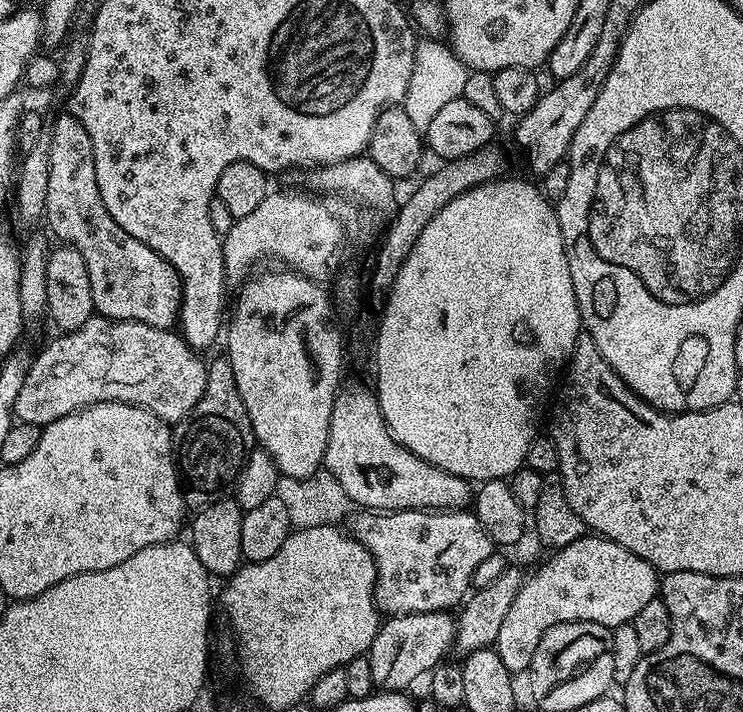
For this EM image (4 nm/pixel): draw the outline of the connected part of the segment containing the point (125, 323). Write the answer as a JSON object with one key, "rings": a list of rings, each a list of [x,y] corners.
{"rings":[[[93,314],[78,330],[66,332],[57,335],[57,337],[57,340],[50,341],[40,353],[35,353],[32,367],[28,369],[28,373],[24,376],[22,391],[18,393],[16,411],[14,413],[15,419],[21,424],[39,424],[43,426],[54,422],[58,418],[62,418],[66,414],[74,414],[78,410],[88,408],[91,404],[97,404],[98,402],[126,402],[127,404],[137,404],[140,408],[148,408],[156,416],[160,416],[166,421],[179,422],[184,419],[186,414],[190,414],[190,410],[198,402],[198,398],[202,398],[202,394],[206,390],[208,364],[205,361],[200,361],[196,357],[199,355],[185,342],[179,331],[146,326],[137,320],[111,320],[108,316]]]}

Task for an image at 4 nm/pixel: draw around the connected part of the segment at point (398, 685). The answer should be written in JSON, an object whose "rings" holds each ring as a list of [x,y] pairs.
{"rings":[[[446,610],[388,616],[381,623],[380,632],[366,653],[377,689],[408,689],[412,682],[422,674],[427,675],[445,659],[444,654],[453,647],[455,636],[455,617]]]}

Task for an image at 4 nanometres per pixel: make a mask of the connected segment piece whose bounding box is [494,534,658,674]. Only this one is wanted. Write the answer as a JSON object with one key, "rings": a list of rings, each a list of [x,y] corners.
{"rings":[[[586,534],[570,546],[555,549],[551,556],[552,560],[521,583],[502,621],[502,630],[498,630],[496,653],[513,674],[527,673],[534,650],[538,650],[538,642],[550,626],[585,620],[614,629],[619,624],[631,624],[638,610],[658,596],[657,569],[604,536]]]}

